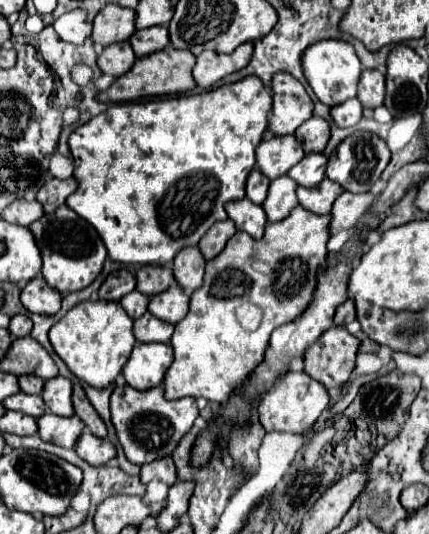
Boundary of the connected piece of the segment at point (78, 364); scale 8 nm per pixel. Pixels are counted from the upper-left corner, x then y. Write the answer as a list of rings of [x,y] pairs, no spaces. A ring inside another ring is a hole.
[[[87,300],[73,306],[57,324],[53,324],[49,330],[49,340],[57,356],[79,380],[93,388],[107,388],[121,374],[131,356],[131,350],[135,348],[137,340],[131,332],[131,326],[133,320],[119,306],[119,302]]]

